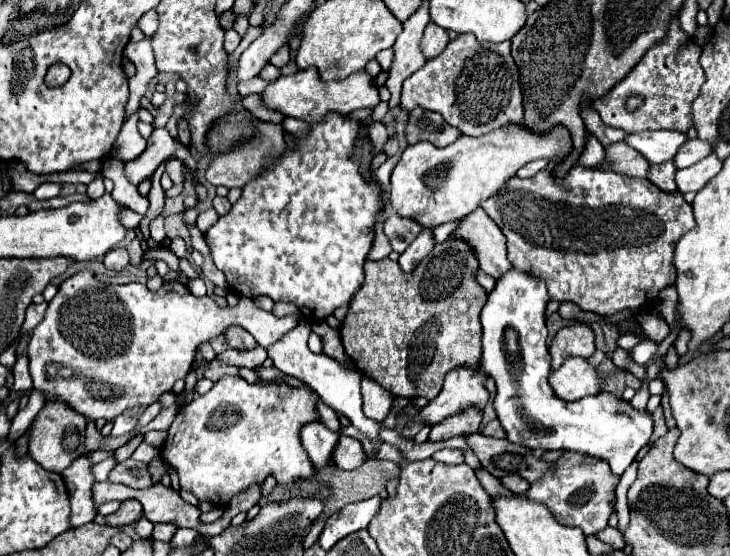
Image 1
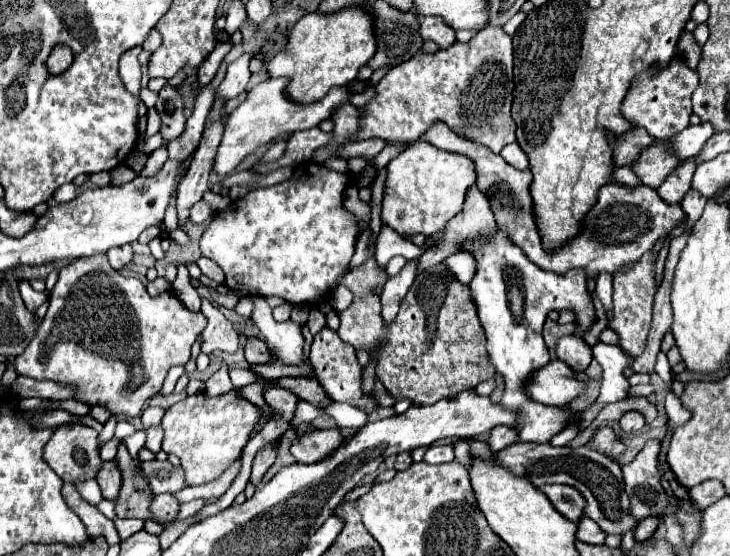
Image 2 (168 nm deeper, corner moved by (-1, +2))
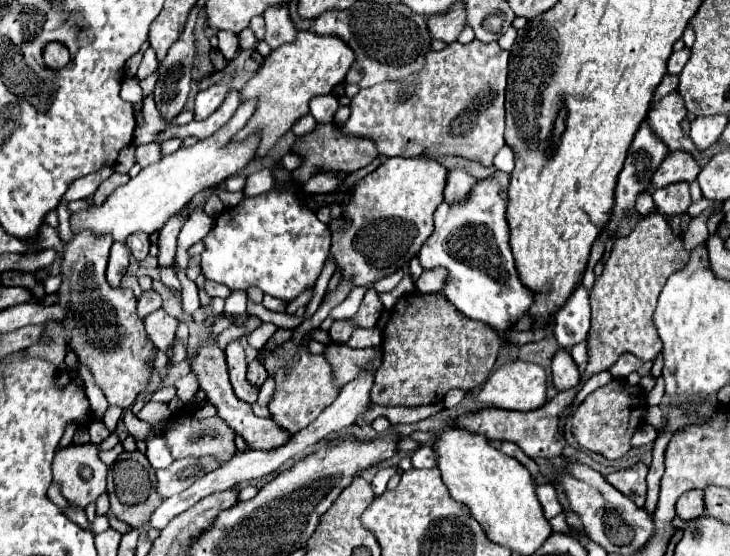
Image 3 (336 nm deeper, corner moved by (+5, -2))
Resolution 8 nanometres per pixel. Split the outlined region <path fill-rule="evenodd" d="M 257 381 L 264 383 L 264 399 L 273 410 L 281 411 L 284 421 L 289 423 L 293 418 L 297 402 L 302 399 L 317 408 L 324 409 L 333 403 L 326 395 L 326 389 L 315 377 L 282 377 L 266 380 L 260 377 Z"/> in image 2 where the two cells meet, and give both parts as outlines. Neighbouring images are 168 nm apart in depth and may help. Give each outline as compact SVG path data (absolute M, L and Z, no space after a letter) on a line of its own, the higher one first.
M260 377L257 381L264 383L266 389L264 389L264 399L266 403L272 407L273 410L281 411L284 421L289 423L293 418L295 409L297 408L298 397L288 389L280 387L280 385L268 386L268 380Z
M282 377L276 380L268 380L268 386L280 385L288 389L298 397L317 408L324 409L333 403L332 399L326 395L326 389L318 383L315 377Z

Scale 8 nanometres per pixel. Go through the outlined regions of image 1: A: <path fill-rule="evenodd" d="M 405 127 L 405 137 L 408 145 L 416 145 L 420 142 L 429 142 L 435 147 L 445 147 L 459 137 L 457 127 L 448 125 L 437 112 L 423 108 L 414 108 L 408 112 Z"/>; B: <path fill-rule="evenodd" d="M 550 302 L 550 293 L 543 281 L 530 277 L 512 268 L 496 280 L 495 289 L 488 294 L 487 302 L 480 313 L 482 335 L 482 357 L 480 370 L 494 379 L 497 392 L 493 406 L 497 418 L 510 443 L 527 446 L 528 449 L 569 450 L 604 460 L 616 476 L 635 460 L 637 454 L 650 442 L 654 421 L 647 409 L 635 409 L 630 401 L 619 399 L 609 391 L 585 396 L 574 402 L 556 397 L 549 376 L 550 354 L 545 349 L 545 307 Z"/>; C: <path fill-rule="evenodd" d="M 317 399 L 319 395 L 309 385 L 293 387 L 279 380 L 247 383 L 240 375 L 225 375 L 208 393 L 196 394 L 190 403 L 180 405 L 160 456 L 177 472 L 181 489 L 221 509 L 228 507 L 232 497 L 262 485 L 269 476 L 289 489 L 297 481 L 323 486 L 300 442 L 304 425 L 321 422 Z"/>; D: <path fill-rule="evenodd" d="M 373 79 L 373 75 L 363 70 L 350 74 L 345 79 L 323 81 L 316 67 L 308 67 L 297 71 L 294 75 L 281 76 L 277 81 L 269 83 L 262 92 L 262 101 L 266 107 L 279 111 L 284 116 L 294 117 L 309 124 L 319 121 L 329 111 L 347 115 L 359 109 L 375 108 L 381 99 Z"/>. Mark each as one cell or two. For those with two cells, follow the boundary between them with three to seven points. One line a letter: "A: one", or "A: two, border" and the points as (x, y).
A: one
B: one
C: one
D: one

